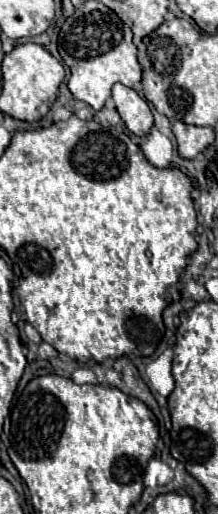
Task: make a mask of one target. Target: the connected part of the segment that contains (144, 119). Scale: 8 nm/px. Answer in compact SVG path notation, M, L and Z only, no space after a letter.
M114 84L112 86L112 98L116 102L116 110L118 110L120 118L124 120L126 128L130 132L134 132L136 136L148 134L148 130L154 124L148 102L124 84Z

